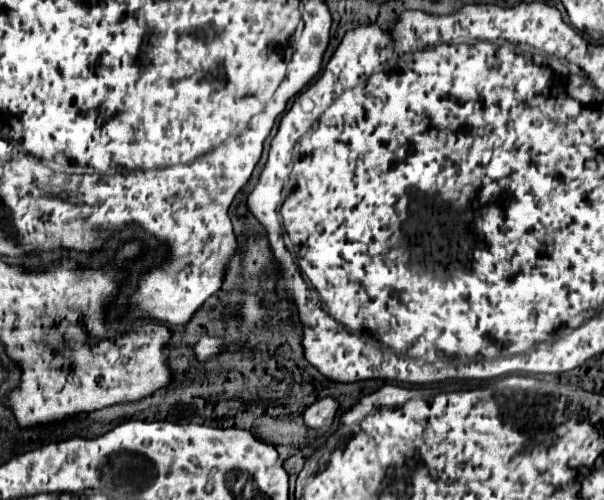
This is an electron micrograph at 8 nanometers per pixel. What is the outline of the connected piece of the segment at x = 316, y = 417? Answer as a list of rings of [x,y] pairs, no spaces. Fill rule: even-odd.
[[[324,397],[304,411],[304,423],[312,429],[330,427],[340,411],[340,401],[334,397]]]

